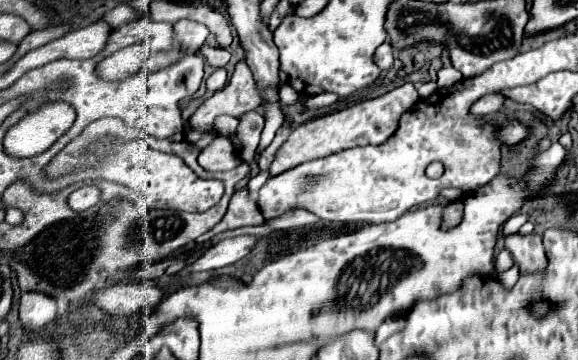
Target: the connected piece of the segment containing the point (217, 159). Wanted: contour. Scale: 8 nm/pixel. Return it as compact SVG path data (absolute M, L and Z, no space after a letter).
M218 133L216 139L200 151L198 163L206 171L228 171L240 163L240 157L236 157L236 149L240 149L240 143L234 133Z

